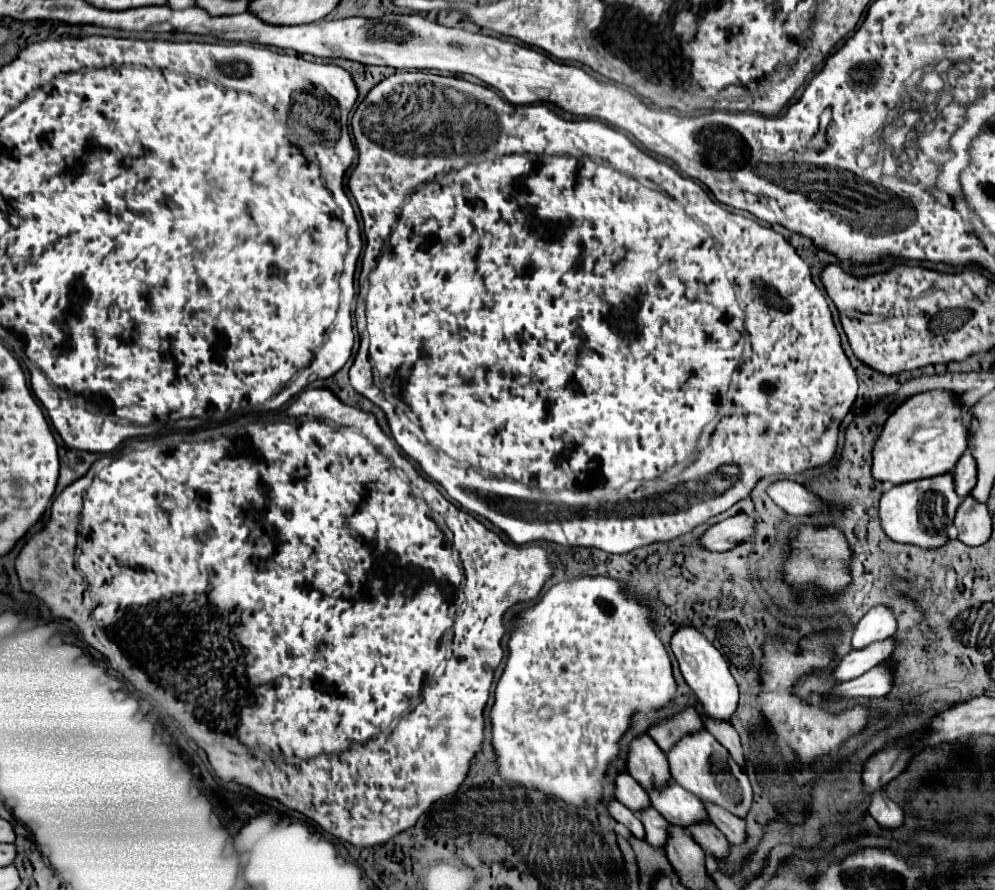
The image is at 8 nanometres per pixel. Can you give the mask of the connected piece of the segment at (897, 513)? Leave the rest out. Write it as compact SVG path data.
M942 474L942 476L934 476L934 478L924 478L924 480L914 480L914 482L908 482L908 484L892 486L892 490L888 490L880 498L880 510L878 512L880 512L880 524L884 526L884 532L890 540L914 544L914 546L920 546L920 548L940 548L950 538L956 538L956 534L952 536L950 526L954 526L954 514L956 514L958 506L960 506L960 498L954 490L952 474Z

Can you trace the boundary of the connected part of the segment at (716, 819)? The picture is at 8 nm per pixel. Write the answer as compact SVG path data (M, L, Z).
M704 804L708 818L716 824L716 828L720 828L720 832L724 832L724 836L728 838L730 844L742 844L746 838L746 830L744 830L744 820L740 820L738 816L732 816L732 812L724 812L724 808L718 808L718 804Z

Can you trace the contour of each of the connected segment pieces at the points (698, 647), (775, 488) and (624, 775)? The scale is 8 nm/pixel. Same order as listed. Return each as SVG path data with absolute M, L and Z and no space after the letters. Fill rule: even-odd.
M678 624L676 632L670 640L670 648L678 660L678 666L680 666L680 672L684 676L686 684L692 688L696 698L704 704L704 710L712 718L728 720L730 714L738 706L738 686L736 686L736 680L732 678L730 670L728 670L724 656L692 624Z
M776 480L768 486L766 494L786 512L796 516L808 516L820 510L826 510L826 506L804 486L800 486L794 480Z
M620 772L616 776L614 798L618 802L622 802L626 808L630 808L632 812L640 812L646 804L650 806L648 794L644 792L644 788L640 788L640 784L636 780L632 780L632 776L628 772Z

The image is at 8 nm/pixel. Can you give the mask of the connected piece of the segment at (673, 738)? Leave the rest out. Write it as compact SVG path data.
M686 706L682 712L662 718L654 726L650 726L648 734L664 752L668 752L682 736L698 732L700 728L704 728L700 714L692 706Z

